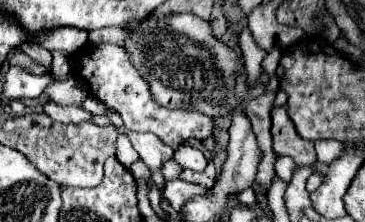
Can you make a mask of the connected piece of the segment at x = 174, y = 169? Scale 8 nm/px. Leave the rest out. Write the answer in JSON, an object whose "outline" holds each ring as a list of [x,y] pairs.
{"outline":[[[168,160],[168,162],[162,164],[160,172],[162,172],[164,180],[176,180],[180,176],[180,172],[182,172],[182,166],[176,160]]]}

